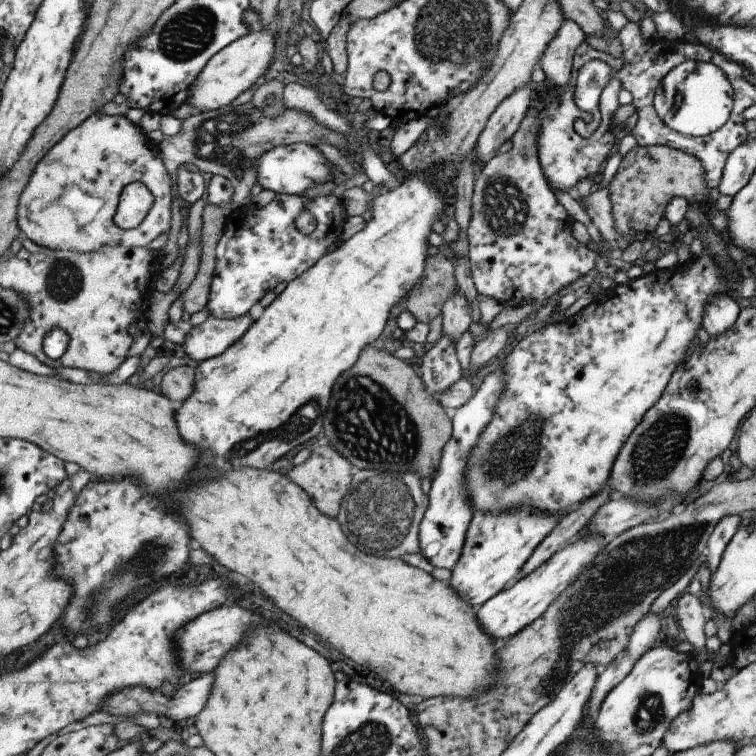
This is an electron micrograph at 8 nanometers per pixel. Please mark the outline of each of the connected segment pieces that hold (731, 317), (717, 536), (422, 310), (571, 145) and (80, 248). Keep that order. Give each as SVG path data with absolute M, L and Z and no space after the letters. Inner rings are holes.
M724 292L714 298L704 308L704 318L701 326L708 332L711 338L724 334L738 318L740 307L736 303L736 297L731 293Z
M728 514L728 516L724 515L724 518L719 520L714 527L714 532L712 532L704 552L706 566L710 568L710 572L714 572L718 568L724 549L728 546L728 542L734 538L736 532L738 532L740 522L742 522L740 514Z
M444 254L430 256L424 278L416 284L407 301L407 310L416 318L417 323L430 324L437 316L443 316L446 302L458 292L458 276L456 276L455 260L446 258Z
M582 43L576 49L571 77L566 86L555 85L550 79L546 79L543 83L537 84L537 94L542 98L548 98L548 106L542 110L540 118L542 118L542 132L540 132L540 160L543 163L543 169L547 173L549 182L553 188L560 190L560 192L574 193L575 186L584 180L584 178L593 178L595 174L600 172L604 160L610 156L612 152L612 146L614 146L614 134L612 134L612 128L610 128L610 120L612 120L612 114L614 110L618 108L618 90L622 89L622 84L618 82L619 78L612 76L608 86L602 90L599 100L599 110L601 112L600 126L594 131L592 136L584 138L580 136L574 130L574 121L578 118L579 110L574 102L574 90L576 88L577 74L586 64L586 62L592 59L600 59L602 62L606 62L610 68L614 68L614 72L618 72L624 68L626 60L624 56L620 58L614 58L609 52L600 52L594 50L589 44Z
M94 114L92 118L88 118L88 122L72 130L40 162L32 182L20 201L19 225L21 230L36 244L50 248L50 250L76 250L76 252L93 253L114 246L133 249L145 247L150 242L154 242L156 238L160 238L161 234L168 234L172 230L172 224L174 224L172 181L172 174L164 162L163 154L160 154L158 145L154 144L148 133L144 133L138 124L134 124L125 115ZM56 174L66 174L66 178L62 178L60 182L52 182ZM137 182L143 182L148 186L156 197L156 202L142 226L135 229L123 229L116 224L115 219L119 211L119 203L122 202L126 188Z

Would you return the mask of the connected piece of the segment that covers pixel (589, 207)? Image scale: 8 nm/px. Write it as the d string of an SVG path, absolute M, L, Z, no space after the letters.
M602 186L595 192L578 200L582 208L586 210L590 220L594 226L598 228L598 232L602 234L602 238L606 240L606 243L612 248L620 248L620 250L626 249L629 242L626 242L624 236L620 236L614 228L614 220L612 220L612 203L609 197L609 186Z

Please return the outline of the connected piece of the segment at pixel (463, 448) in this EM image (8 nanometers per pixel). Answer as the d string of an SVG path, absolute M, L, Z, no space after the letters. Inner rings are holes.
M502 364L498 370L491 372L482 383L478 384L475 397L468 404L453 412L455 434L447 444L441 468L434 478L430 491L430 510L421 524L422 556L428 558L430 564L434 564L436 568L448 568L453 571L463 557L469 530L476 514L474 500L470 498L468 492L468 474L466 474L470 466L470 456L474 448L480 444L482 434L486 432L490 422L496 418L500 400L507 391L506 386L508 386L508 372Z

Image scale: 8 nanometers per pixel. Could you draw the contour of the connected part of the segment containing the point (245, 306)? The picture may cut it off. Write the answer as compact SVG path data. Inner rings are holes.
M340 193L320 196L316 200L312 200L305 195L277 194L275 199L265 207L253 205L230 214L226 232L220 241L220 246L218 246L218 268L216 268L216 278L214 278L210 302L207 307L212 312L212 317L220 320L232 320L250 314L250 310L268 292L276 290L282 282L294 282L297 277L308 272L328 253L343 245L341 236L344 234L344 226L346 226L348 218ZM304 212L312 212L314 218L318 221L317 229L307 236L302 234L298 224L296 224L296 220Z

